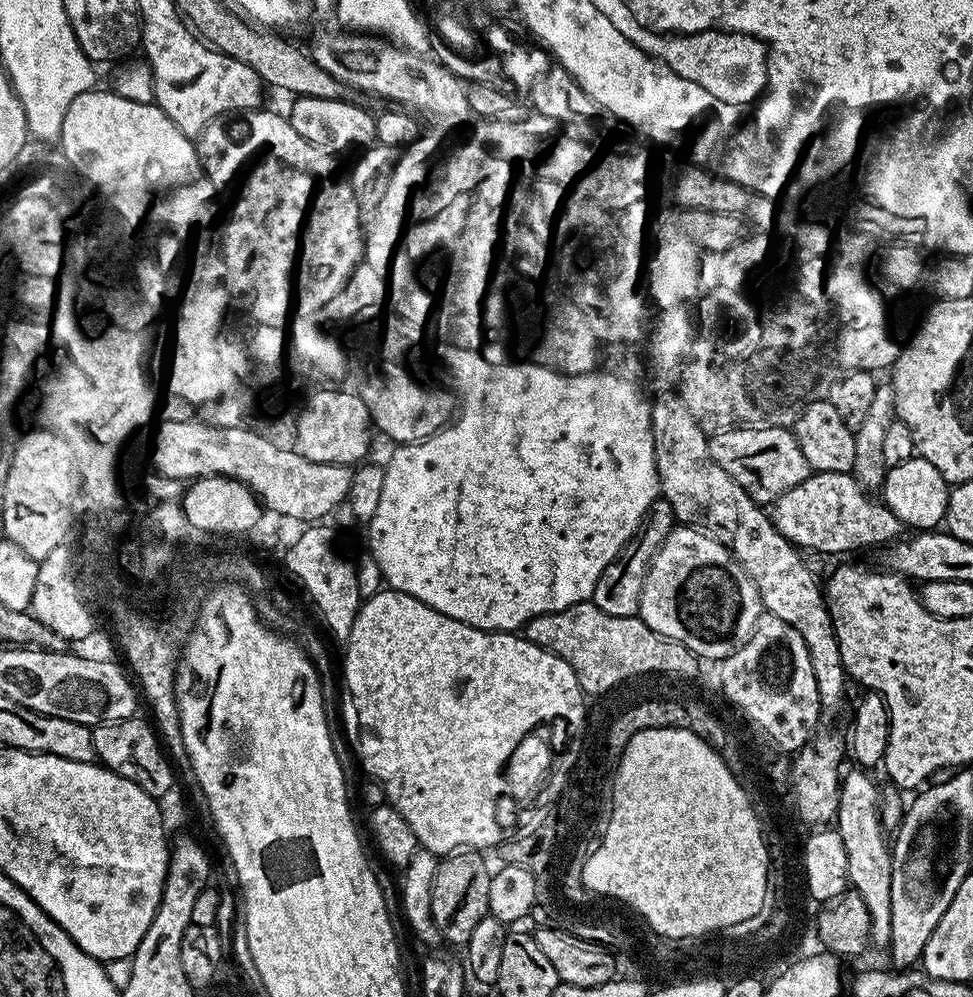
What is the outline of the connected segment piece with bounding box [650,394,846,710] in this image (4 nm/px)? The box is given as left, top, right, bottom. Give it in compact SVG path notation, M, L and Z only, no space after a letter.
M683 395L660 396L656 401L654 399L651 401L650 407L652 449L660 483L660 496L666 502L670 502L670 510L674 510L676 520L681 525L699 528L700 531L708 533L738 561L742 570L750 578L750 582L754 582L763 611L767 615L782 618L784 622L790 622L794 630L798 630L798 634L802 636L808 647L810 666L814 670L814 682L818 684L821 709L838 707L840 699L844 696L844 680L846 681L844 663L840 658L836 631L824 601L821 581L816 581L815 574L808 569L807 562L800 557L801 549L780 534L772 523L771 515L761 505L755 504L750 494L746 494L746 490L742 490L742 486L738 486L734 478L730 478L730 474L726 474L726 470L722 470L722 466L714 462L708 445L709 433L704 432L702 426L698 426L694 414L690 414L686 406Z

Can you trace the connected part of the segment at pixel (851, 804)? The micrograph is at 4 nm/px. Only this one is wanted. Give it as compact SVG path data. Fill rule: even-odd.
M864 770L856 772L845 771L840 781L840 797L838 798L838 810L834 827L840 833L840 840L844 843L844 867L848 877L849 885L862 898L866 910L870 914L872 923L873 941L877 940L880 946L887 945L892 929L892 915L890 914L890 882L892 881L892 853L889 841L884 841L886 829L880 818L880 804L878 796L876 800L876 784L871 780L869 773Z

